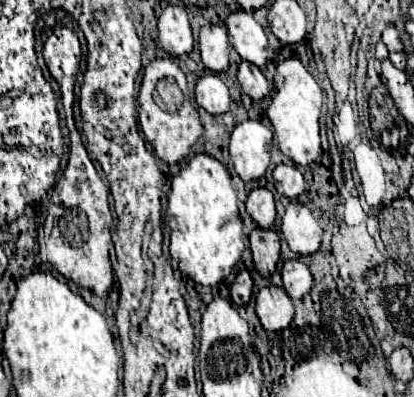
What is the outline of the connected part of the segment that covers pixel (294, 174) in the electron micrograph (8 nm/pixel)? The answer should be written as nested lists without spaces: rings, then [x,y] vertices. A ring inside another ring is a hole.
[[[280,163],[274,169],[274,185],[276,185],[276,191],[280,195],[284,195],[288,199],[294,199],[304,191],[306,181],[304,181],[304,177],[302,177],[302,173],[298,171],[296,165]]]

